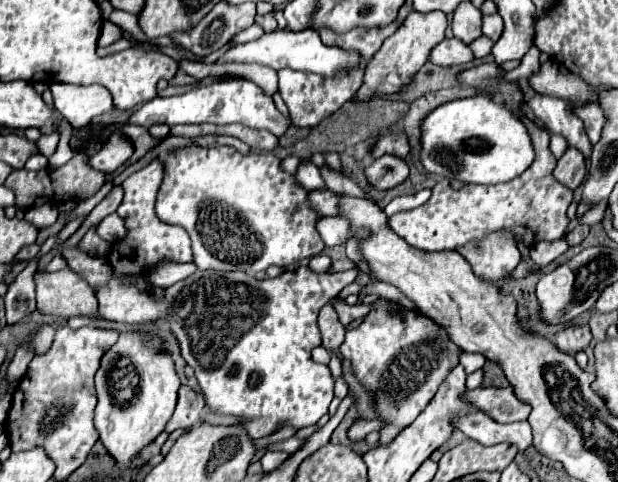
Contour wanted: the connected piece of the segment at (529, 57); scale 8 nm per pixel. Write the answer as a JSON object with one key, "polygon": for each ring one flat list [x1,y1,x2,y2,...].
{"polygon":[[532,45,521,60,520,64,515,69,503,74,504,79,508,81,515,81,516,83,518,83,517,80,519,79,527,79,528,81,528,78,532,76,534,72,539,70,540,54,540,50,538,50,536,46]]}

